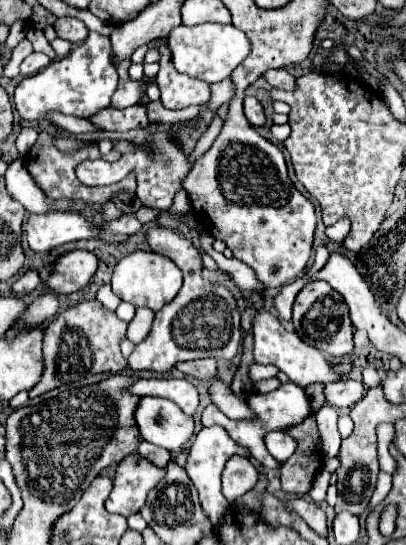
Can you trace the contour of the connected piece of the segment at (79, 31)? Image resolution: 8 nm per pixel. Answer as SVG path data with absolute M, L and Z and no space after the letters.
M61 17L61 19L57 19L55 21L55 31L57 31L57 37L67 39L71 43L81 43L83 39L87 39L87 33L89 33L85 23L75 19L75 17Z

